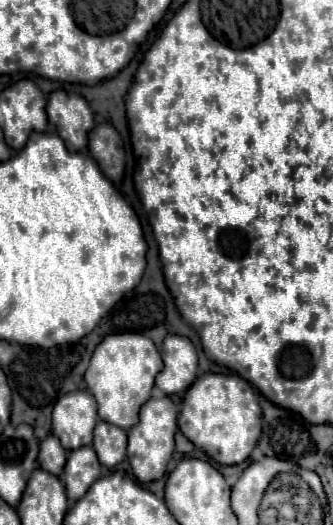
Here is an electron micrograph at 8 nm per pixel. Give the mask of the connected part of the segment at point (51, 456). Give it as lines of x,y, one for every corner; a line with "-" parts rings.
49,434
45,440
41,440
41,452
37,456
37,462
43,470
55,476
61,476
65,460
67,460
67,452
61,448
61,442
57,440
57,436

